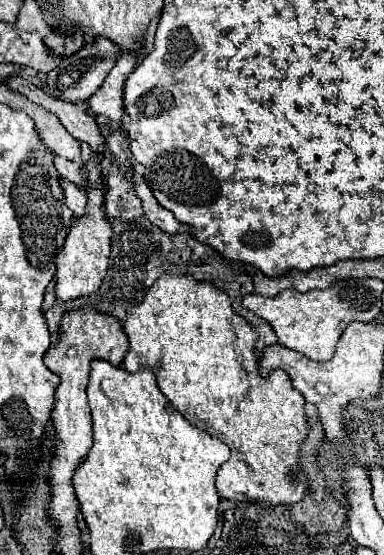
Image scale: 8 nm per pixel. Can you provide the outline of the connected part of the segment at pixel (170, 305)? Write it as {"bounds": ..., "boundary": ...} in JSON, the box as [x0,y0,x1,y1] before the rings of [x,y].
{"bounds":[123,275,309,509],"boundary":[[[165,275],[157,281],[157,285],[153,285],[153,289],[149,289],[145,301],[129,311],[123,331],[129,339],[123,369],[129,373],[151,369],[157,377],[161,393],[191,425],[209,429],[207,433],[211,437],[229,445],[230,458],[217,473],[217,493],[221,499],[263,503],[265,509],[291,505],[303,499],[308,486],[298,463],[301,443],[309,433],[309,423],[303,409],[305,397],[293,389],[285,371],[275,371],[267,379],[259,375],[255,357],[255,341],[259,335],[249,321],[233,313],[227,293],[215,289],[211,283],[195,281],[193,277]]]}

